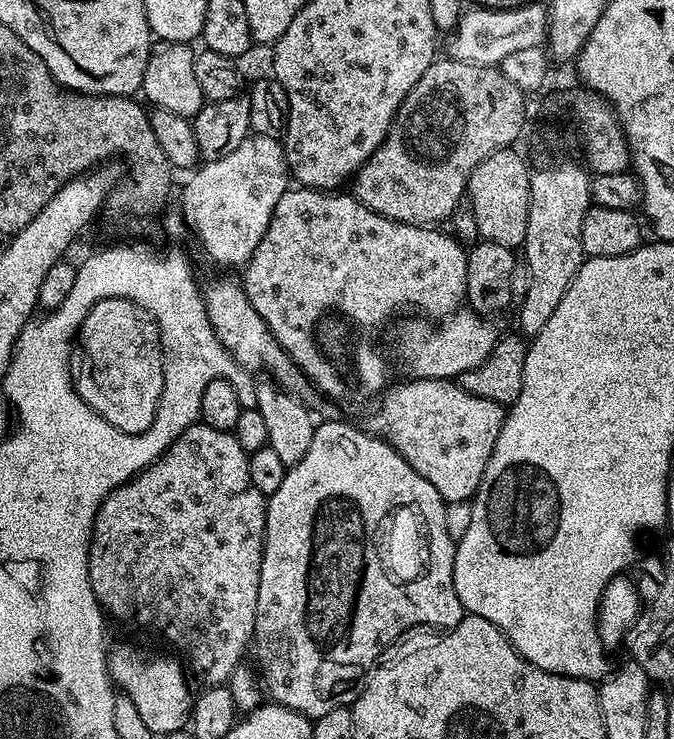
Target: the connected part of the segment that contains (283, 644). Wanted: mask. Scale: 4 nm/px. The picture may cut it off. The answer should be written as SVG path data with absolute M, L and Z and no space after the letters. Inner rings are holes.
M328 420L325 424L322 424L322 422L316 424L316 433L310 442L310 450L306 450L302 462L291 465L287 469L277 492L267 497L264 513L266 518L264 557L262 558L260 585L258 586L254 652L256 648L256 660L260 663L258 672L262 677L263 687L275 703L309 718L330 714L330 710L351 705L355 701L358 692L355 687L352 689L352 683L355 680L357 682L363 681L369 669L379 661L376 659L383 654L384 648L390 647L403 632L408 632L411 628L418 627L419 624L429 624L432 628L440 628L439 630L447 630L458 626L458 622L466 613L464 604L458 598L454 586L454 558L456 557L457 541L452 540L446 530L447 508L448 504L442 498L442 494L438 494L438 490L434 490L434 486L430 486L430 482L426 478L422 478L422 474L418 474L418 470L414 470L412 464L406 463L383 438L371 435L364 430L359 432L354 425L343 424L340 420ZM400 500L428 500L428 525L431 525L432 528L432 544L436 544L436 548L432 548L432 552L440 552L440 572L428 576L428 579L410 582L406 586L398 586L388 580L383 570L377 566L375 555L369 552L368 556L369 528L376 525L380 516L388 515L396 508L401 508ZM378 502L382 506L380 509L376 507Z

